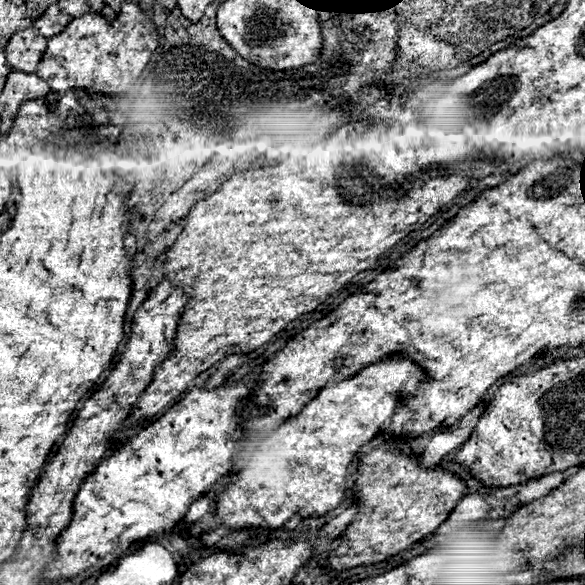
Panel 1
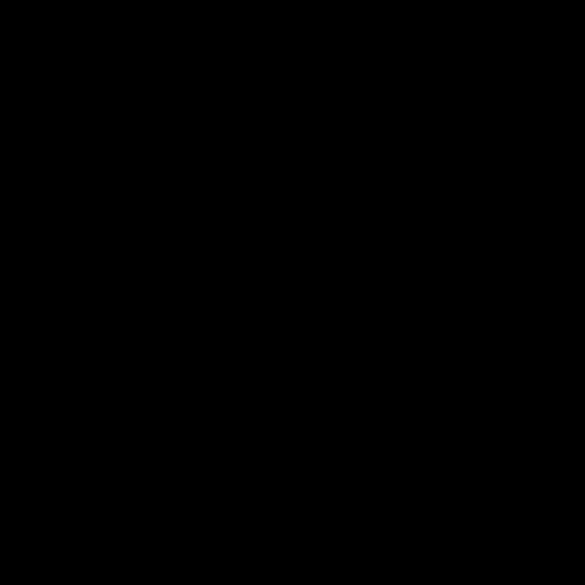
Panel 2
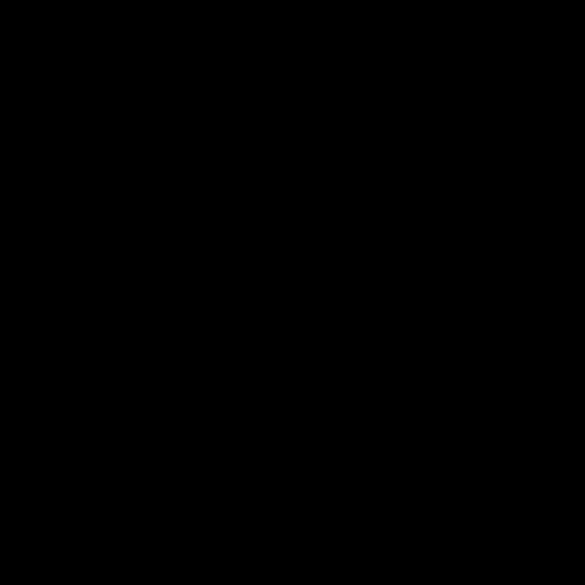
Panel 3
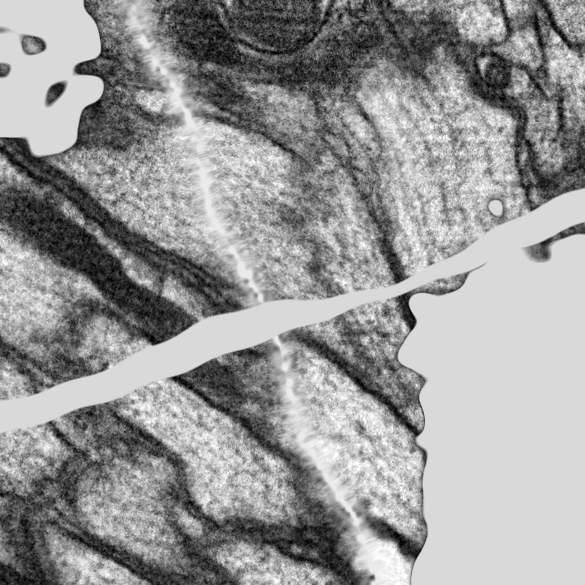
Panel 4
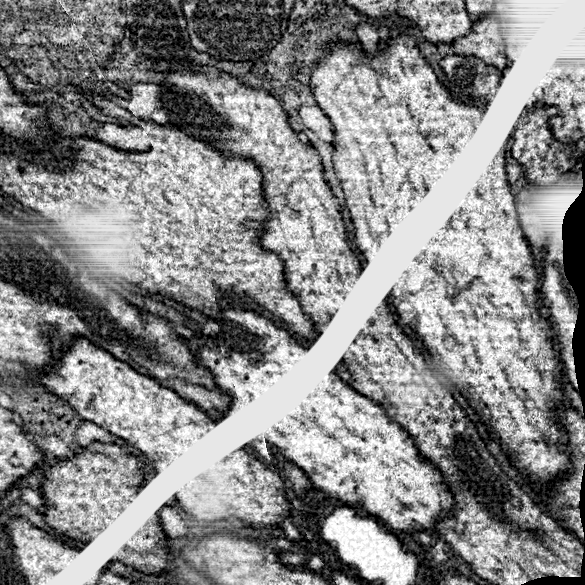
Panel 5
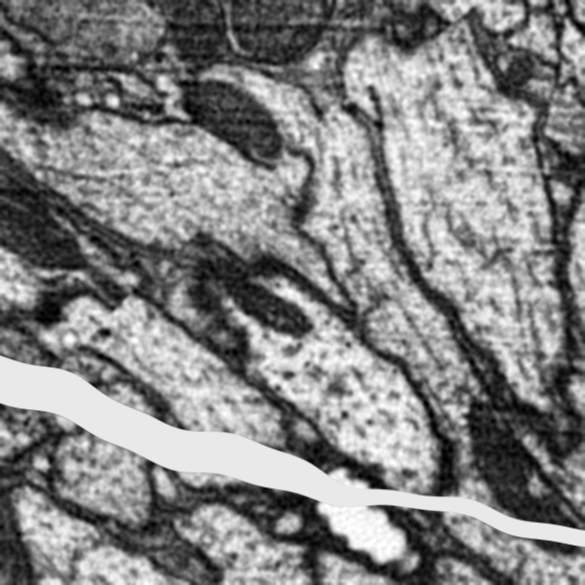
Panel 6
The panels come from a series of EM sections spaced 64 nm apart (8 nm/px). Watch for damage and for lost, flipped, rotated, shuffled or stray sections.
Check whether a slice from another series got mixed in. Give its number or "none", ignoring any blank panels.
none

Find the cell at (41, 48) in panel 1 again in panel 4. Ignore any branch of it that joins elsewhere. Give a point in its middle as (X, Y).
(520, 2)

